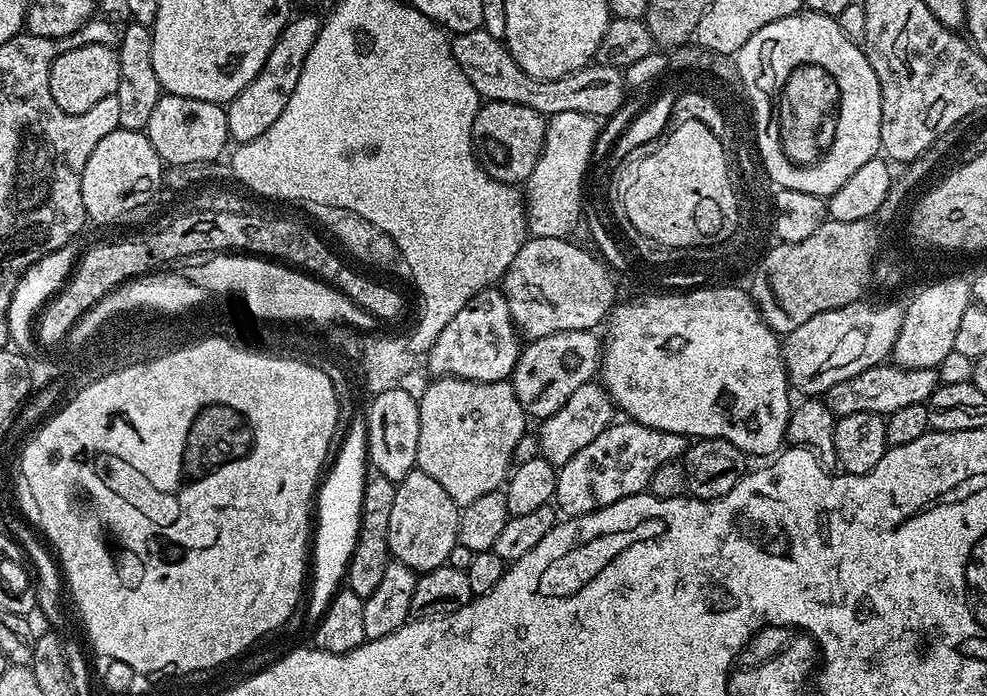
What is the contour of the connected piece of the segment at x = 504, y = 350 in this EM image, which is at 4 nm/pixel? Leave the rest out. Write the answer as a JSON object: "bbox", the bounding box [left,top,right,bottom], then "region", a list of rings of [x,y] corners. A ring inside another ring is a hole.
{"bbox":[429,287,522,382],"region":[[[499,287],[484,288],[442,329],[429,350],[429,373],[433,377],[457,376],[474,382],[508,380],[520,357],[522,337],[512,321],[510,306]]]}

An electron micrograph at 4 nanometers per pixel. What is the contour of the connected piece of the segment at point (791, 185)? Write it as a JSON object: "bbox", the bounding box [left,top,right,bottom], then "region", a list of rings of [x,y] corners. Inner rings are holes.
{"bbox":[734,10,882,198],"region":[[[801,10],[762,26],[734,56],[758,130],[761,156],[765,158],[769,179],[776,188],[802,190],[825,198],[855,174],[866,162],[877,159],[880,147],[882,98],[878,78],[861,45],[842,34],[835,16]]]}

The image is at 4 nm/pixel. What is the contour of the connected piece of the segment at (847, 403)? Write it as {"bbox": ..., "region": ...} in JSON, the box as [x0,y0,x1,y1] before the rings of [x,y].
{"bbox":[822,362,937,418],"region":[[[885,362],[854,374],[854,378],[846,378],[846,382],[834,382],[822,399],[837,418],[846,414],[878,414],[886,418],[894,410],[902,410],[902,406],[927,404],[937,387],[937,369],[902,368]]]}

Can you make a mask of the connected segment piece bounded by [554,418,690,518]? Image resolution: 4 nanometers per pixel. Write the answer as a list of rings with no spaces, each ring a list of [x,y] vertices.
[[[627,418],[621,421],[621,424],[609,424],[598,438],[594,438],[594,442],[582,446],[570,462],[559,465],[554,504],[565,517],[585,516],[614,502],[622,502],[622,498],[641,495],[650,478],[654,478],[654,470],[658,470],[658,466],[680,460],[688,450],[690,440],[683,432],[647,428],[637,420]]]

